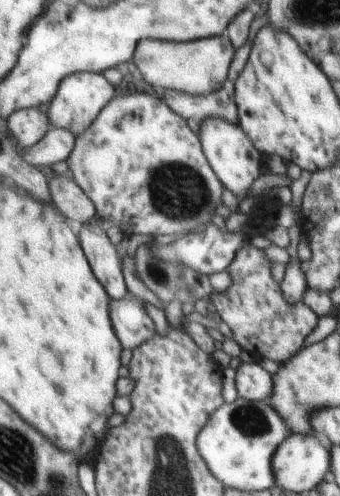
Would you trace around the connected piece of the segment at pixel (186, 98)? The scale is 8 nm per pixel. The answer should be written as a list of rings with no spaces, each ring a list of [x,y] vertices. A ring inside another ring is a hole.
[[[228,80],[221,89],[208,95],[169,89],[161,92],[163,99],[184,119],[193,118],[201,124],[209,117],[221,117],[239,125],[239,109],[236,103],[236,83]]]

